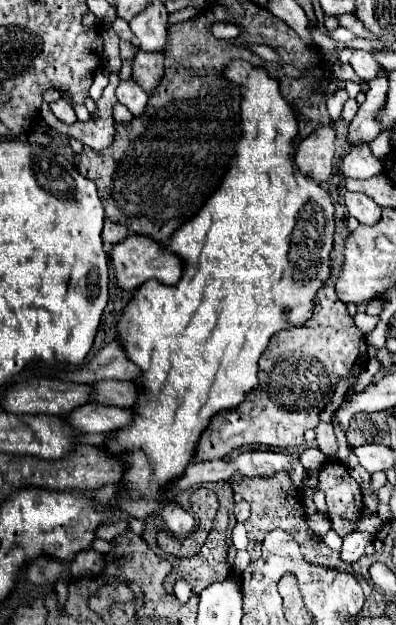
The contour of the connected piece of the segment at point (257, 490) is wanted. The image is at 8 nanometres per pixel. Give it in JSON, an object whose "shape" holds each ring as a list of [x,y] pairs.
{"shape":[[[280,471],[274,473],[272,477],[246,477],[242,483],[230,483],[234,491],[238,491],[252,507],[250,519],[246,521],[246,531],[248,531],[248,545],[256,545],[256,541],[264,541],[266,533],[272,529],[282,529],[290,535],[296,535],[296,525],[306,521],[304,509],[302,509],[302,491],[296,489],[288,473]]]}

